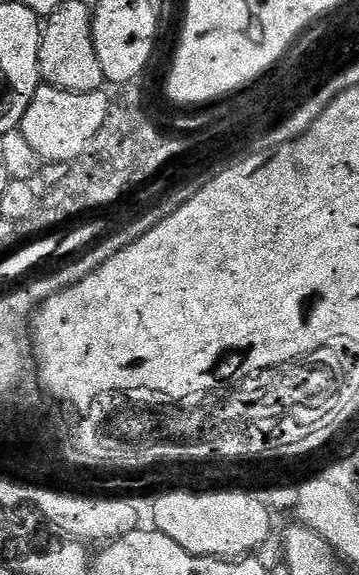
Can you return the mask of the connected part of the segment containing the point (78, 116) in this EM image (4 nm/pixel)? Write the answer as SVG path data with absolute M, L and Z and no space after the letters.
M39 85L32 97L32 105L22 118L20 128L24 141L32 145L39 160L69 165L82 148L91 150L93 139L103 134L106 119L110 117L112 99L105 90L92 93L72 93L64 89Z

